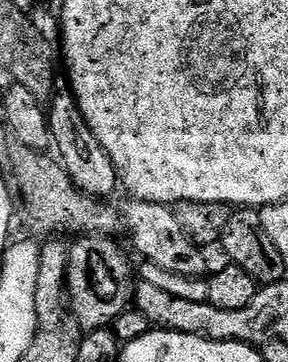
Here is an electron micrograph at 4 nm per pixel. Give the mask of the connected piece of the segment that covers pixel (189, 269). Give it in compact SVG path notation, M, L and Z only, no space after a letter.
M128 200L122 206L122 226L132 237L132 246L141 255L143 261L158 264L158 268L166 268L166 272L181 274L187 278L204 278L209 273L208 262L204 259L205 251L196 246L182 232L176 219L175 209L163 202L138 202Z

